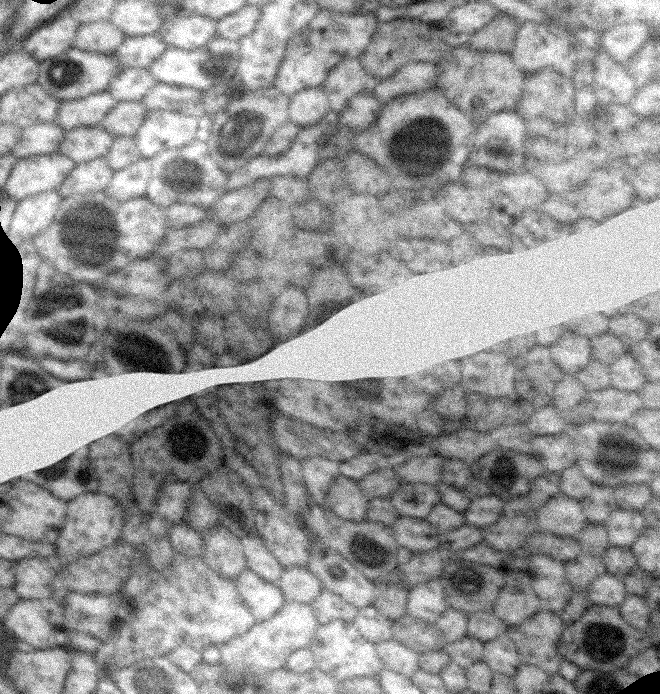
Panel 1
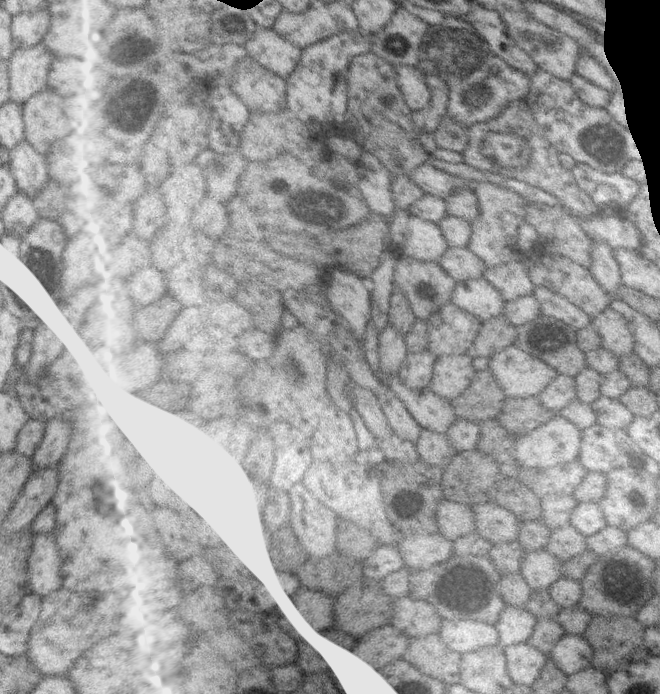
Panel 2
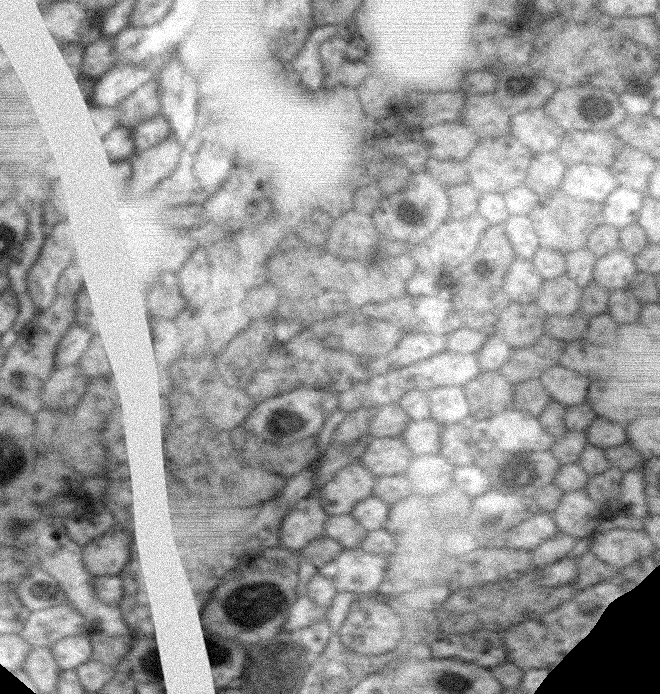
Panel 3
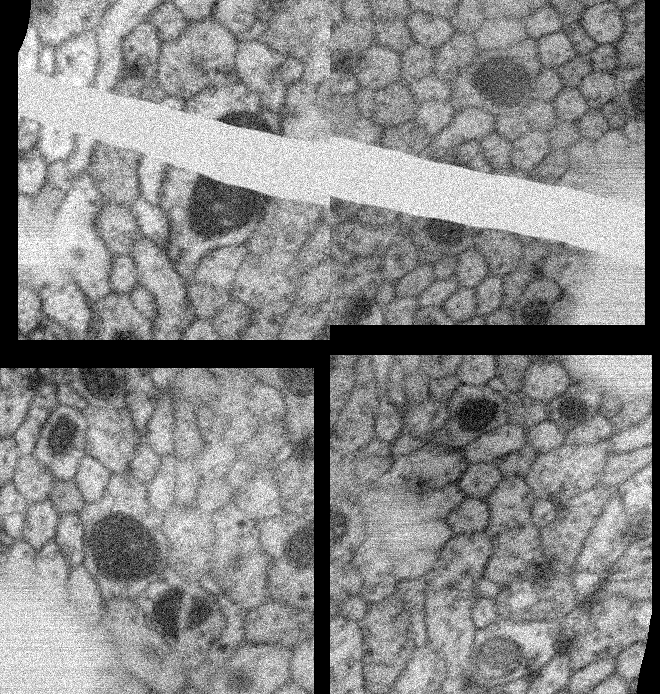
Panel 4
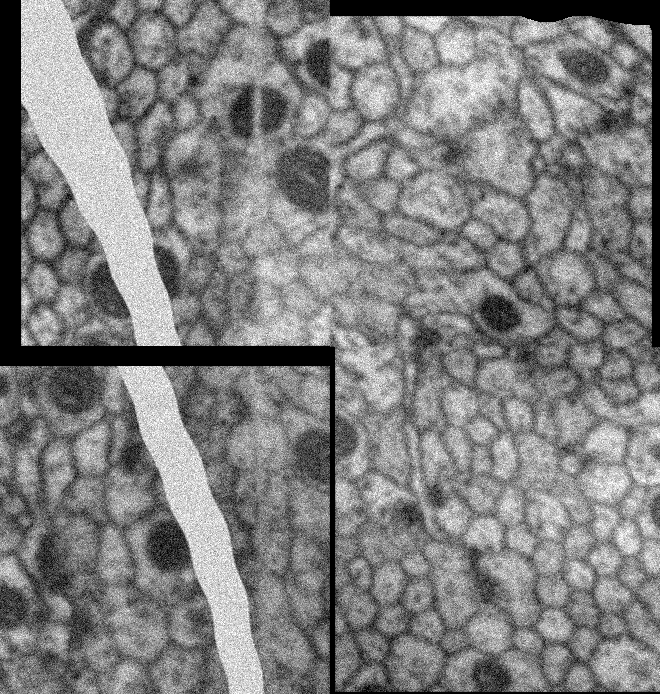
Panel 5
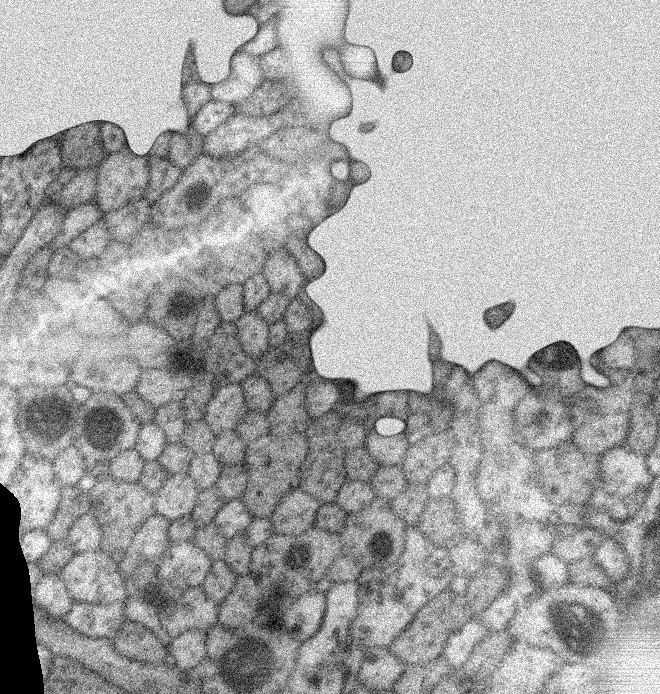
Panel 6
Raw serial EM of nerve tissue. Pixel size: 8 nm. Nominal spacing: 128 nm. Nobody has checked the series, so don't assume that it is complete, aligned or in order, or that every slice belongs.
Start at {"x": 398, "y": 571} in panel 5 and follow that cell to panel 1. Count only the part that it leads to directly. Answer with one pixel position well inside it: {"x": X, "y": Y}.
{"x": 572, "y": 351}

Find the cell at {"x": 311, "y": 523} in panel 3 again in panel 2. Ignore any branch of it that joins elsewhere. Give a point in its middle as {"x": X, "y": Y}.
{"x": 374, "y": 179}

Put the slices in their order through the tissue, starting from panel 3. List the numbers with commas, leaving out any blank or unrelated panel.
3, 2, 4, 1, 6, 5

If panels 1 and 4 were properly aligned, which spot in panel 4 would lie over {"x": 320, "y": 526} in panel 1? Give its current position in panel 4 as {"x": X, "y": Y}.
{"x": 441, "y": 442}

